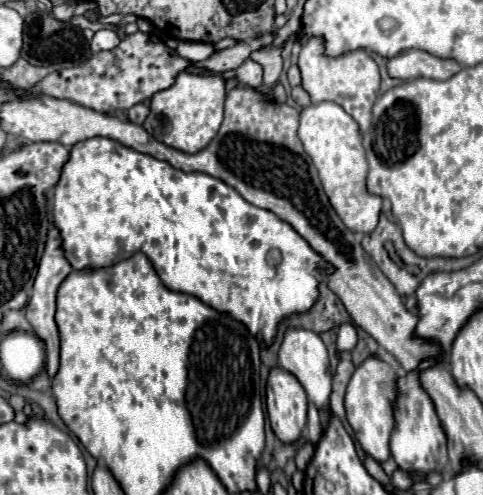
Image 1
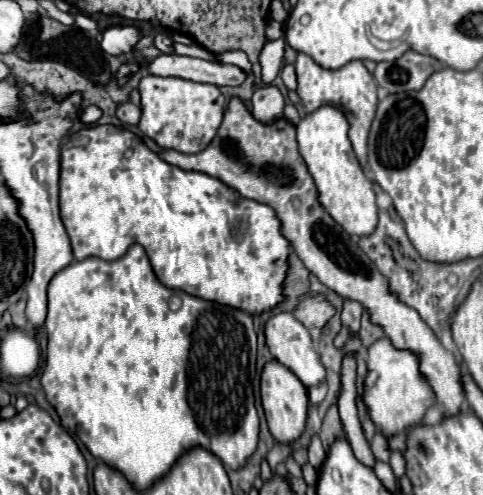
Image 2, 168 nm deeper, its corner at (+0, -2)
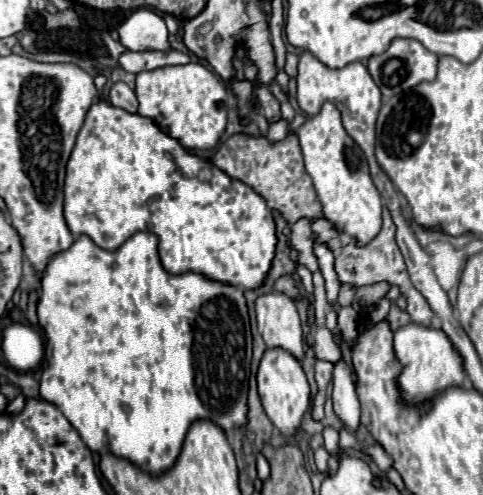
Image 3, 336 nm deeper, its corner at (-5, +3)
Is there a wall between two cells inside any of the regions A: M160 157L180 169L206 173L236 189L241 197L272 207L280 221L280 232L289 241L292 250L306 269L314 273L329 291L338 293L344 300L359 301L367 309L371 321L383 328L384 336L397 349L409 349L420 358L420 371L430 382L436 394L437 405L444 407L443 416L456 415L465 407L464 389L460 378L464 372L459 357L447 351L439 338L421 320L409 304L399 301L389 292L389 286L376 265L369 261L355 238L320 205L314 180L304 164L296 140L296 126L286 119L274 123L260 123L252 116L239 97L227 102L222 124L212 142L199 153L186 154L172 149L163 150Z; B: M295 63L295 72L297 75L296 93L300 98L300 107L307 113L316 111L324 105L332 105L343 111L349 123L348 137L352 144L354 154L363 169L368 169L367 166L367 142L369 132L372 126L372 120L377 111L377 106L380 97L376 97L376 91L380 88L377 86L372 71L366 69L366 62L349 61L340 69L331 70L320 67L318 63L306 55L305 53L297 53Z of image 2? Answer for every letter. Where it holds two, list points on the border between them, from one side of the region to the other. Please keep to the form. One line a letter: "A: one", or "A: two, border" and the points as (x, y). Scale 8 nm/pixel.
A: one
B: one

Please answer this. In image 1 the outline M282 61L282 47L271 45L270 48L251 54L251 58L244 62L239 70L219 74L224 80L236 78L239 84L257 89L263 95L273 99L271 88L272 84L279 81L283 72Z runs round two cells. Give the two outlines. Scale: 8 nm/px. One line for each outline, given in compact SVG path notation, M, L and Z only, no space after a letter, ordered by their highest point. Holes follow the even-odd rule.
M271 45L270 48L251 54L251 59L258 62L263 68L264 84L263 87L259 87L258 91L273 99L271 94L272 84L279 81L279 77L283 72L282 47Z
M251 58L244 62L243 66L239 70L225 71L225 73L219 73L220 76L227 80L229 78L236 78L239 84L252 87L253 89L259 89L263 87L263 68L258 62Z

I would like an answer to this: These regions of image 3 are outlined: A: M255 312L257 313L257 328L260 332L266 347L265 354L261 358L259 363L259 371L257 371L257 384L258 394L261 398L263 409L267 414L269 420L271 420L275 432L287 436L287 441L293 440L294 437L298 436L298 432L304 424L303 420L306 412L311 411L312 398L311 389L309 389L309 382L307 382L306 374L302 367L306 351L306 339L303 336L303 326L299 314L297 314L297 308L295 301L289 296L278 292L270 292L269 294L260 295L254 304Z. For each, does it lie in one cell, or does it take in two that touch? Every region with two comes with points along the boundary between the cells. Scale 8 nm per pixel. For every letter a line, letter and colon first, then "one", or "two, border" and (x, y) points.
A: two, border (268, 349), (270, 347), (282, 347), (300, 363)

